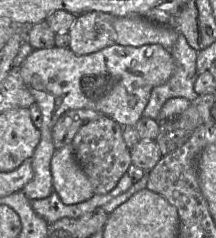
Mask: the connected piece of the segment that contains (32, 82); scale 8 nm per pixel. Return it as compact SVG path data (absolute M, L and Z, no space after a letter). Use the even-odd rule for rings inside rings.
M112 44L96 52L76 55L69 47L34 49L20 65L24 84L33 94L42 112L41 139L32 157L33 178L24 186L22 192L29 200L48 197L53 191L51 159L55 152L52 130L59 117L68 110L91 109L108 116L122 127L135 126L149 100L151 90L168 81L175 68L171 51L160 44L146 44L139 47Z

